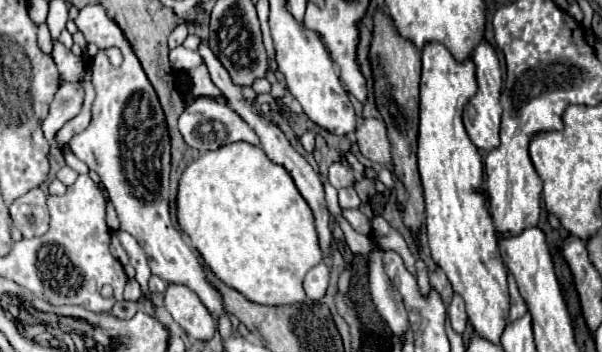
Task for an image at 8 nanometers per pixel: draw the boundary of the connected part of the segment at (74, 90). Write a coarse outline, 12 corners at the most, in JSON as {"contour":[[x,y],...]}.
{"contour":[[61,83],[41,123],[49,143],[81,111],[83,87]]}

